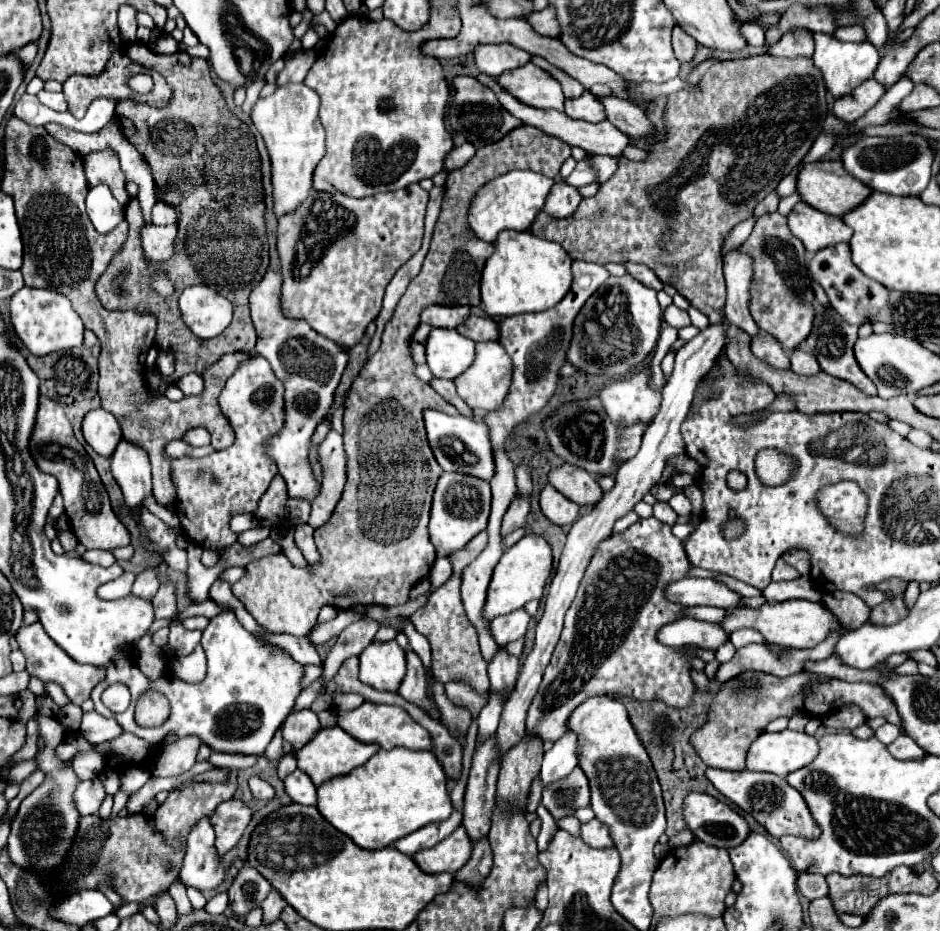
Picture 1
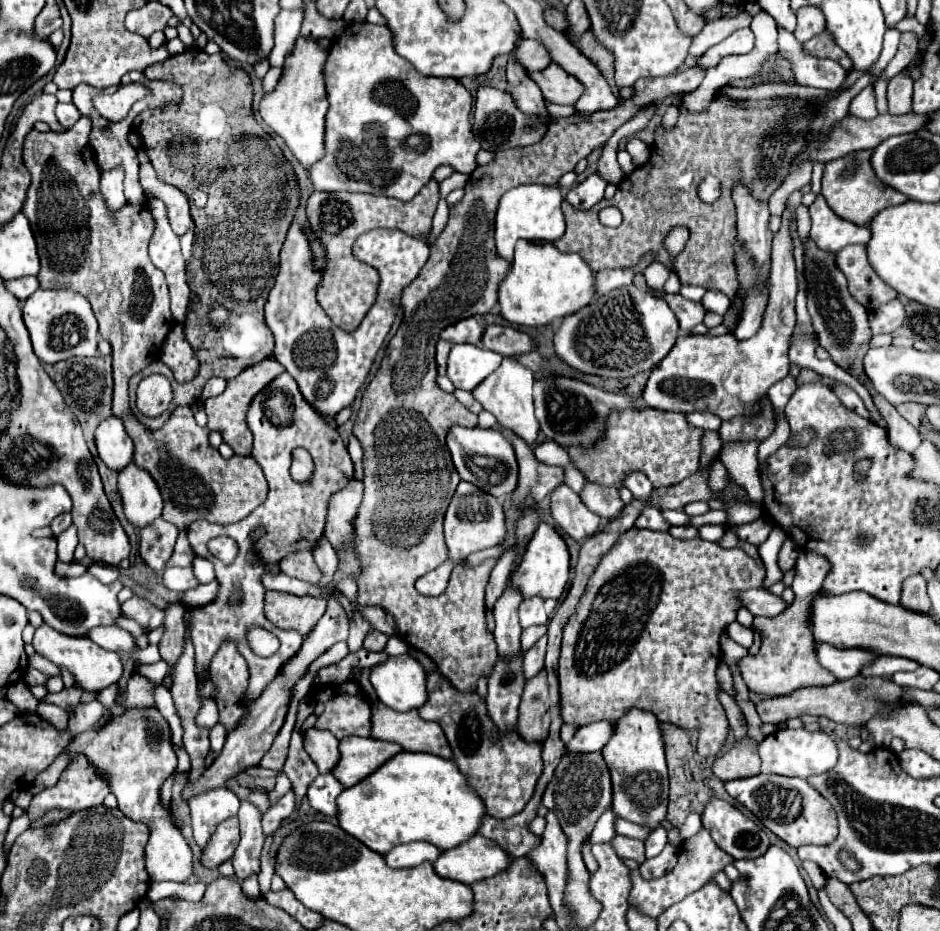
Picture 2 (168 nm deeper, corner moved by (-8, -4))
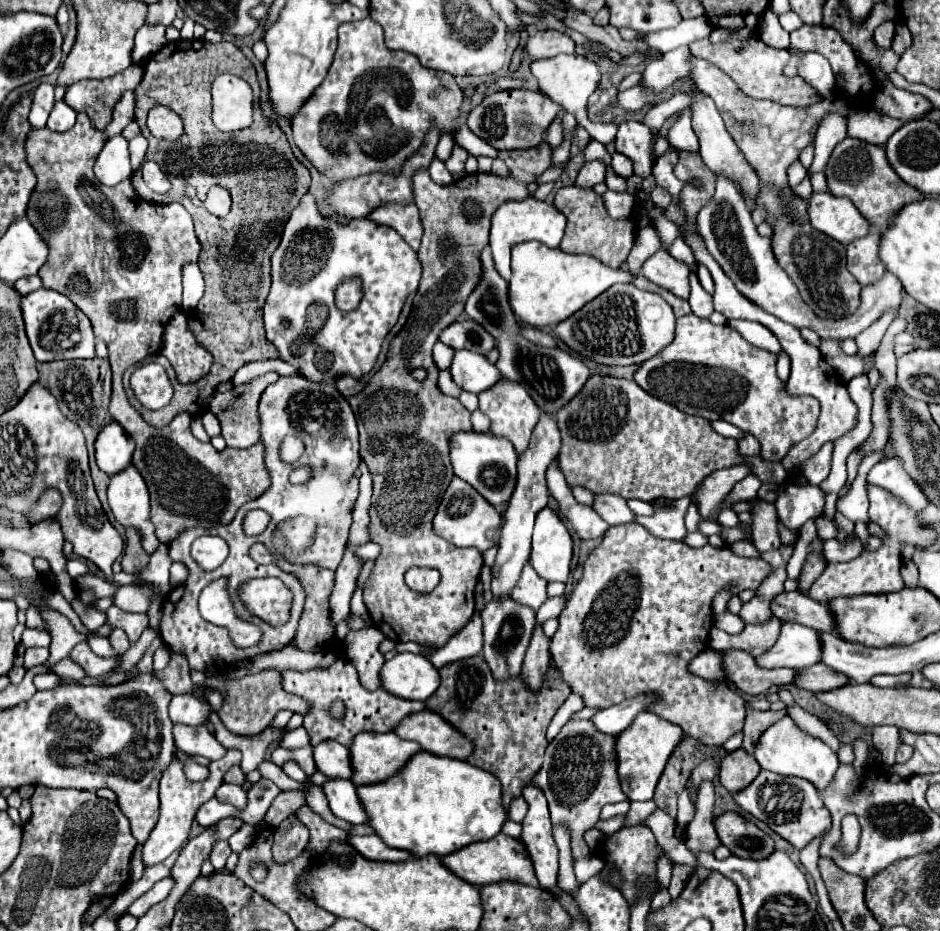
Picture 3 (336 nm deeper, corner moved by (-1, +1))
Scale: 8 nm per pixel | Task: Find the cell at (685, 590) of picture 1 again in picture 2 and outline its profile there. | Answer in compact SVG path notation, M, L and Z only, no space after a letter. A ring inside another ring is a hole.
M765 588L749 590L741 606L747 606L753 616L779 616L783 610L787 610L787 602L781 596L775 596Z

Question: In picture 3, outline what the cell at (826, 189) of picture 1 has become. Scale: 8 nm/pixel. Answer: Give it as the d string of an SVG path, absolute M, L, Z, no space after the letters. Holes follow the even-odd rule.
M846 137L844 141L840 141L834 147L824 173L826 173L826 181L828 181L828 191L838 197L848 197L856 205L856 209L872 225L878 225L882 231L888 227L890 213L896 213L906 203L924 199L924 195L920 191L906 185L894 173L894 169L886 161L884 147L870 145L870 143L864 143L854 137ZM848 167L850 167L850 171L848 171Z

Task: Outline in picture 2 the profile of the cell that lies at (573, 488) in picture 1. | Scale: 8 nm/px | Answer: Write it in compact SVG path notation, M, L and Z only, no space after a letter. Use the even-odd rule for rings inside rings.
M587 482L583 492L581 492L581 500L585 502L585 506L595 512L597 516L601 516L603 520L613 520L619 516L619 512L625 508L623 500L619 498L619 492L613 488L605 488L605 486L597 486L593 482Z

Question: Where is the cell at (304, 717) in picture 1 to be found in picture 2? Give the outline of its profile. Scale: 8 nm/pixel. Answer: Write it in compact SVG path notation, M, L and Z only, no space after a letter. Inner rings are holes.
M307 730L305 734L305 750L311 760L317 764L319 774L329 774L341 758L339 740L325 730Z

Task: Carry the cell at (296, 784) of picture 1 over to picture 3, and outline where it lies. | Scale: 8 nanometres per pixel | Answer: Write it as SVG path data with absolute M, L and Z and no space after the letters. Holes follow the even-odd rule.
M326 779L324 785L320 785L322 791L326 793L328 807L332 813L348 823L362 825L366 821L366 813L358 801L356 795L356 785L348 779Z

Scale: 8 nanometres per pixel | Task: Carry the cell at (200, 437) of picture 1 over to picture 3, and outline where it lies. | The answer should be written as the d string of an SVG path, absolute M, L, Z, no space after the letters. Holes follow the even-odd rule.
M206 411L206 413L202 415L202 423L204 423L204 429L206 429L206 433L208 433L210 437L220 435L220 423L218 423L218 419L216 419L210 411Z

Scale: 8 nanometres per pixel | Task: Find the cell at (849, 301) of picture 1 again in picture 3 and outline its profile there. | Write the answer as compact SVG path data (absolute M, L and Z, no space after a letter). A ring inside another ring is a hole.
M866 235L860 239L854 239L846 251L848 251L848 271L856 277L856 281L866 287L874 281L880 281L886 267L878 259L878 243L880 235Z

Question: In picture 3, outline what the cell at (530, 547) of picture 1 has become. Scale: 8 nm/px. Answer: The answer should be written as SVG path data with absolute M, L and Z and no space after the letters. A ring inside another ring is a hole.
M544 507L536 515L530 565L548 583L550 581L566 583L570 575L570 559L572 559L570 533L556 515L556 511Z

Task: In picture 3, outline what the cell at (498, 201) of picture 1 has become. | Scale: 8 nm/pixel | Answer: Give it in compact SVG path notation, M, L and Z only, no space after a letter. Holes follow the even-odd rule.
M526 197L522 201L506 201L502 203L496 213L492 215L492 229L490 229L490 249L494 257L496 271L508 281L510 279L510 247L522 241L542 241L548 247L558 247L564 235L566 219L564 215L550 203L540 201L536 197Z

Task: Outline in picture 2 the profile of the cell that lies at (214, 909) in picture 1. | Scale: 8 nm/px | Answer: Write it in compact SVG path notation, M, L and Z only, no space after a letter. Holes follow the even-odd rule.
M252 874L241 884L243 893L248 898L257 898L260 896L260 888L257 875Z

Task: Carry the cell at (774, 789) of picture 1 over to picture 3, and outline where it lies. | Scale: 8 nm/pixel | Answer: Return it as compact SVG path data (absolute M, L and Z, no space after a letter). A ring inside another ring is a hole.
M760 771L758 777L746 789L734 793L732 797L744 811L768 823L772 831L776 831L782 839L790 841L796 849L804 849L812 839L822 835L832 825L830 811L826 809L818 789L806 779Z

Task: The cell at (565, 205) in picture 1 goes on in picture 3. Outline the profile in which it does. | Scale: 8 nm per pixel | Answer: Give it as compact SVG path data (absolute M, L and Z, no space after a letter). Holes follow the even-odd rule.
M600 161L584 163L584 167L580 169L580 173L578 173L578 177L576 177L576 185L582 187L582 189L594 187L594 185L598 185L598 183L604 181L604 175L606 175L604 163L600 163Z

